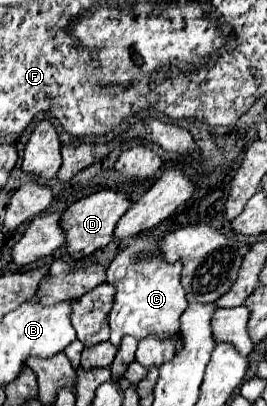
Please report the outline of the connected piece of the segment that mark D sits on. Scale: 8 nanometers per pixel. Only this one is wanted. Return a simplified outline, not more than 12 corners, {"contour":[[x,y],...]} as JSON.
{"contour":[[101,188],[63,212],[73,258],[109,244],[131,206],[117,188]]}

